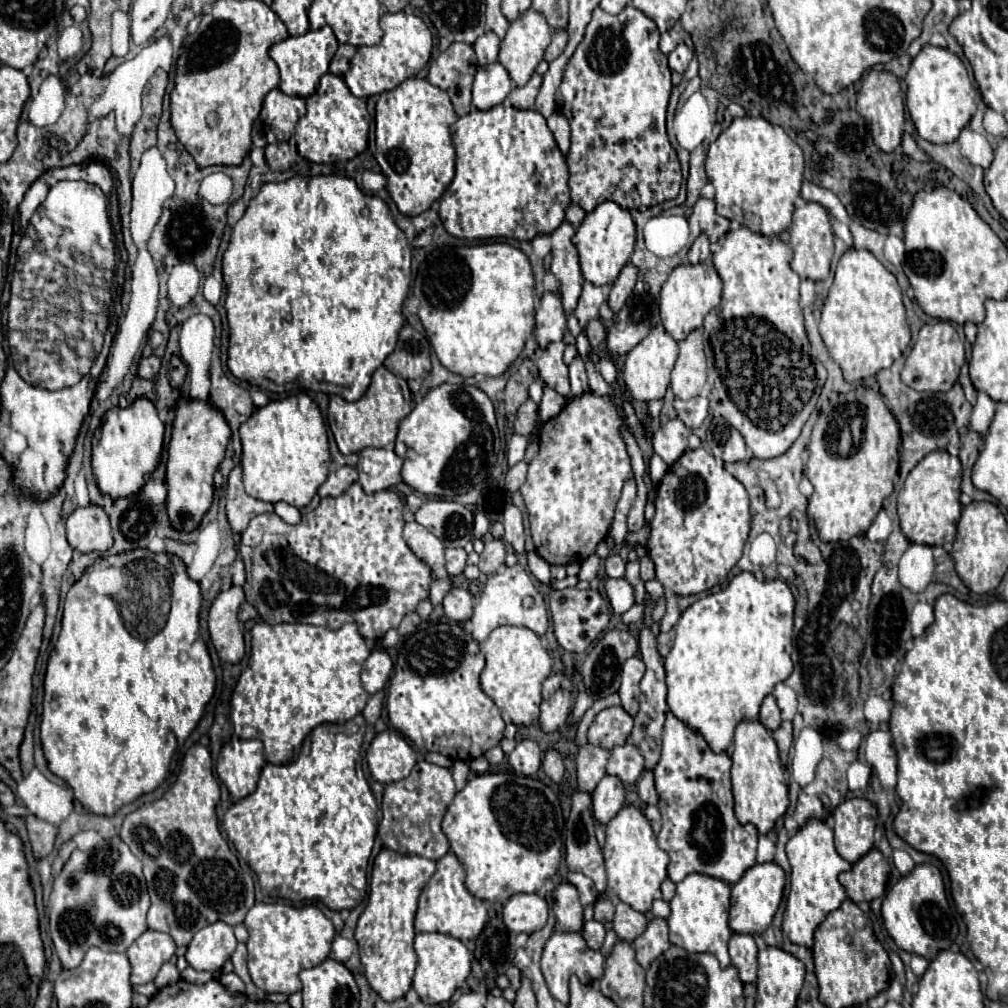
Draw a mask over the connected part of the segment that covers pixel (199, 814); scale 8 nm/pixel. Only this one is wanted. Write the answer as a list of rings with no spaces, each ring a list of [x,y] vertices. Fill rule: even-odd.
[[[197,743],[185,753],[177,781],[167,789],[167,793],[161,799],[145,803],[139,809],[131,811],[121,827],[121,839],[143,863],[143,875],[147,879],[151,895],[151,909],[147,915],[149,929],[171,935],[177,945],[189,945],[193,935],[209,923],[243,923],[247,911],[253,907],[253,877],[239,865],[239,859],[229,849],[227,841],[221,837],[215,815],[217,801],[219,783],[213,777],[211,753],[207,747]]]

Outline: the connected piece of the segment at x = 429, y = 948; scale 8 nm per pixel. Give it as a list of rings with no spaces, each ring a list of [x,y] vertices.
[[[419,933],[415,935],[415,951],[417,951],[417,971],[413,977],[413,989],[417,991],[419,999],[427,1005],[439,1005],[451,999],[457,987],[471,973],[471,955],[469,949],[455,937],[443,933]]]

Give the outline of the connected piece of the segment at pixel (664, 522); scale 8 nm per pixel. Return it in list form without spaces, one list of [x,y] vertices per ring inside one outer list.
[[[699,447],[685,451],[657,485],[657,513],[651,521],[647,553],[655,563],[655,579],[675,595],[697,595],[721,585],[743,555],[751,531],[745,487],[725,471],[723,463]]]

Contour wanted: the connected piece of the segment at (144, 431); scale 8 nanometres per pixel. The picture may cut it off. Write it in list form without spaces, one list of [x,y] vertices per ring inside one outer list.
[[[139,397],[129,407],[113,407],[103,415],[93,439],[93,475],[103,495],[135,495],[155,471],[163,449],[165,425],[157,417],[155,405]]]

